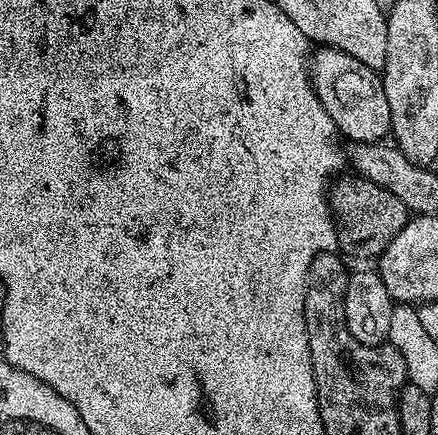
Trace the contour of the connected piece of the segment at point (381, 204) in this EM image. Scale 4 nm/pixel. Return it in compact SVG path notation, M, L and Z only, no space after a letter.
M349 173L346 179L340 179L328 188L329 208L333 210L333 221L337 225L340 250L350 260L376 260L387 249L387 245L395 241L399 229L403 229L403 225L409 222L411 212L405 208L403 201L399 201L399 197L395 197L395 193L387 193L387 189L361 178L356 173Z

